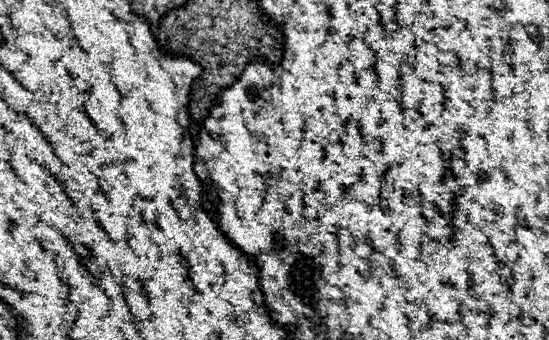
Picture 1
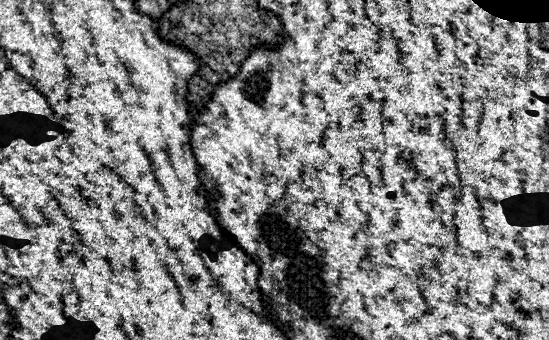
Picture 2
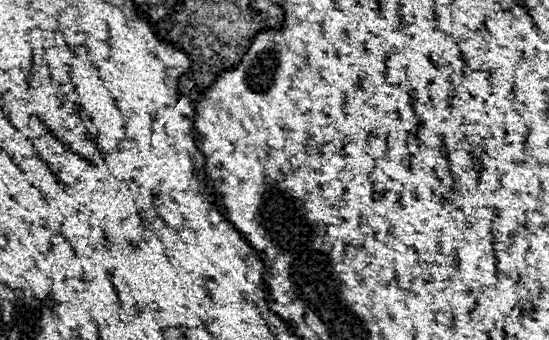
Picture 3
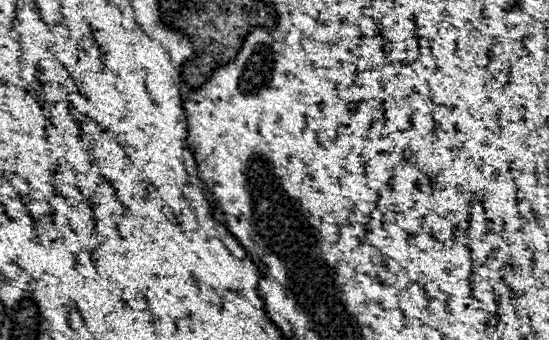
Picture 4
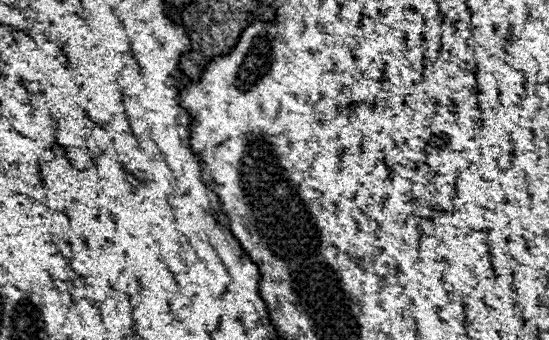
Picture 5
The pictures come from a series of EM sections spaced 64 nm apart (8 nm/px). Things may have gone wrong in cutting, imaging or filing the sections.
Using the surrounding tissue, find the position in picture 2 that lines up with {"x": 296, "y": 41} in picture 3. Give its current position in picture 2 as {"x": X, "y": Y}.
{"x": 291, "y": 47}

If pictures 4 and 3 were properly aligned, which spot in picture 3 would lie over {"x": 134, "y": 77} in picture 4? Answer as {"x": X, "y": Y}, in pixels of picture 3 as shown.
{"x": 129, "y": 83}

